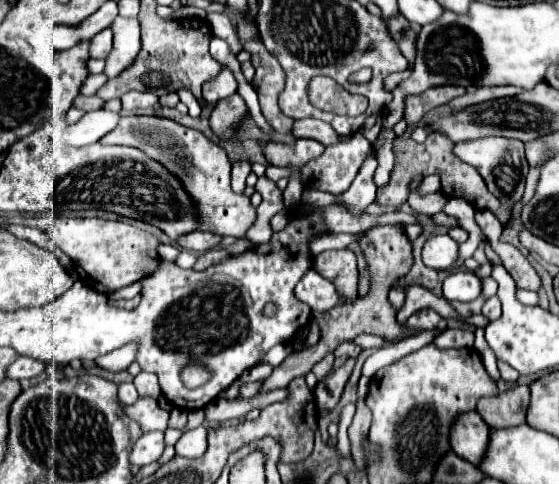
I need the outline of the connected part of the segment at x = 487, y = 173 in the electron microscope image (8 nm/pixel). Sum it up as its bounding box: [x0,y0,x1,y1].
[454,136,528,208]

